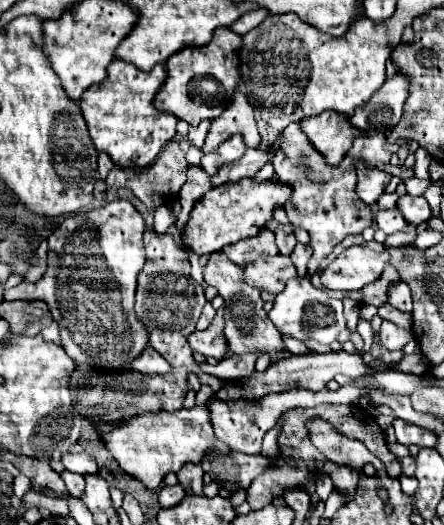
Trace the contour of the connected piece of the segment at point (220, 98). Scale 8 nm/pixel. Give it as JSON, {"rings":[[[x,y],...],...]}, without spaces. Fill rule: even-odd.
{"rings":[[[218,28],[206,46],[188,46],[170,56],[166,62],[168,78],[156,94],[154,106],[192,126],[198,126],[204,118],[218,118],[240,86],[240,46],[242,36],[230,28]]]}

